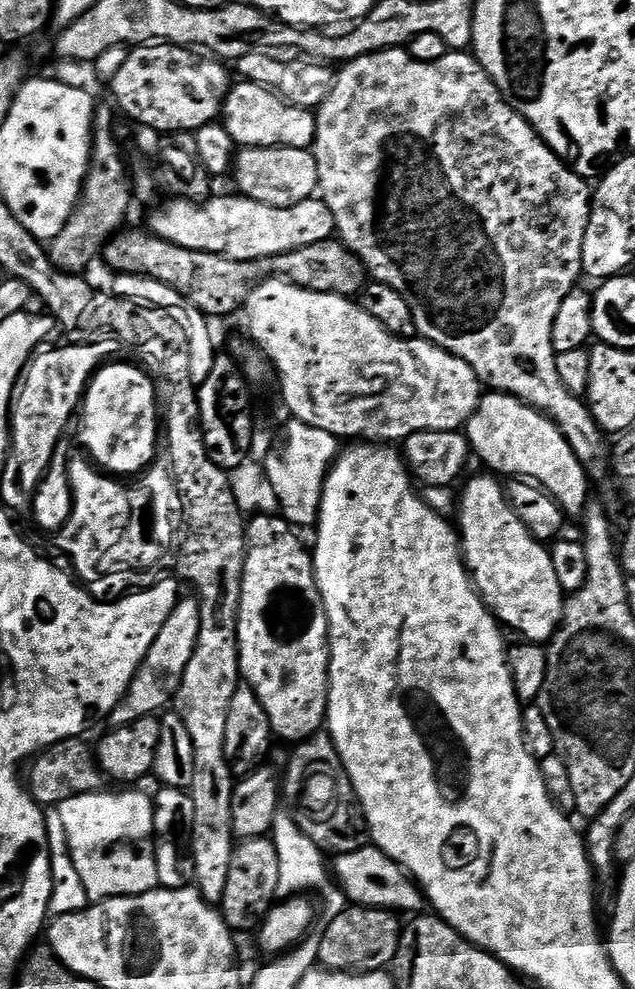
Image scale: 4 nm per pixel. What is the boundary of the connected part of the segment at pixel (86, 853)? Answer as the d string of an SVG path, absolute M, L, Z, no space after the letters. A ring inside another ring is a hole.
M108 791L66 798L66 802L58 805L58 828L64 833L68 856L92 902L115 896L137 896L158 884L153 801L140 792L115 796Z

